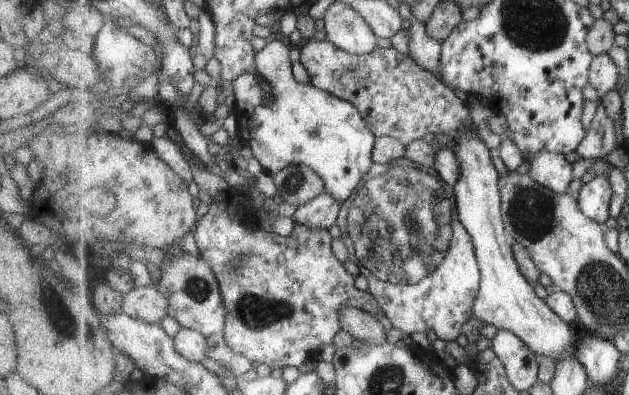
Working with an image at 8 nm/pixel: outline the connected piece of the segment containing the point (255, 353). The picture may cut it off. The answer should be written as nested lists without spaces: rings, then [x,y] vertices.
[[[228,187],[224,189],[227,189],[228,193],[222,200],[217,201],[214,196],[211,197],[211,203],[208,205],[207,212],[198,221],[198,227],[194,232],[194,237],[199,249],[199,255],[209,263],[209,267],[215,271],[217,279],[219,279],[221,295],[223,295],[225,309],[227,309],[228,313],[226,340],[235,350],[235,353],[240,353],[243,357],[247,357],[247,359],[254,364],[264,363],[269,366],[271,370],[282,369],[283,367],[299,367],[299,365],[302,363],[305,364],[305,361],[309,360],[311,357],[317,356],[319,351],[321,351],[321,347],[327,345],[334,346],[333,337],[335,337],[335,334],[339,330],[343,329],[343,327],[341,327],[341,317],[339,317],[339,315],[341,315],[341,309],[345,309],[345,307],[354,307],[355,309],[365,311],[365,313],[375,315],[377,319],[386,316],[385,311],[381,309],[381,305],[379,305],[379,301],[375,299],[374,295],[371,295],[369,292],[359,291],[359,289],[355,287],[355,276],[351,275],[351,273],[345,269],[345,265],[343,265],[343,262],[347,260],[347,250],[340,237],[333,238],[329,230],[311,229],[311,227],[301,225],[301,223],[297,223],[297,221],[294,221],[293,231],[289,236],[279,236],[273,231],[267,233],[267,231],[261,229],[261,226],[258,224],[259,211],[252,209],[247,193],[241,193],[241,191],[238,190],[234,191],[234,189],[228,189]]]

